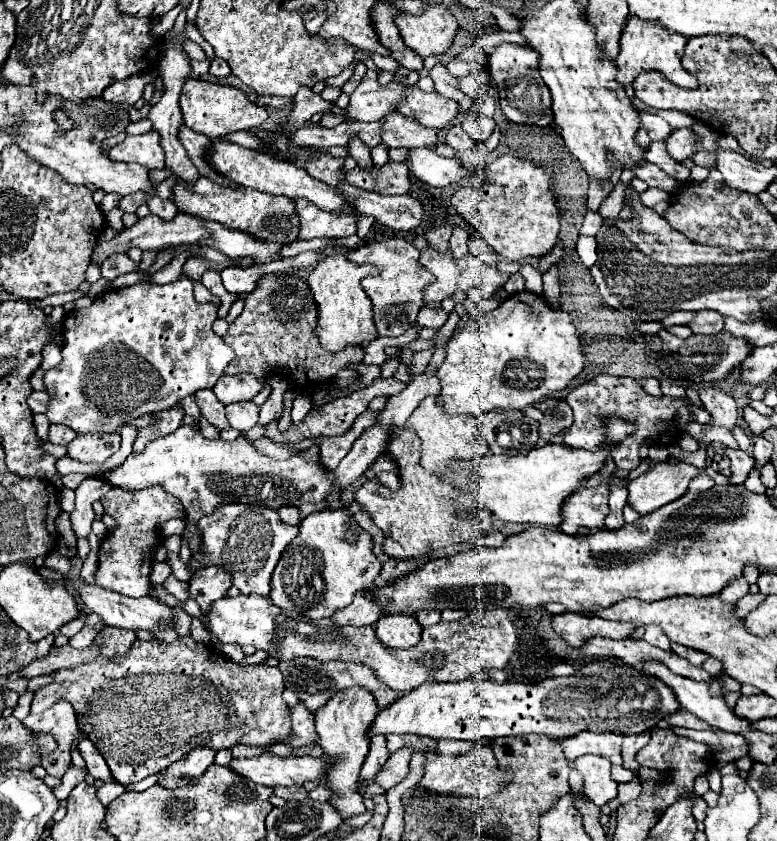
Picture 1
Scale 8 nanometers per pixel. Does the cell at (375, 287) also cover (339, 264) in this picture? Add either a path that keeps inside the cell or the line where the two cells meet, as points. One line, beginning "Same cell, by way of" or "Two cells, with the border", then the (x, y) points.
Two cells, with the border (347, 252), (348, 258), (356, 264), (368, 263), (373, 265), (378, 271), (377, 275), (374, 277), (368, 276), (361, 283), (373, 307)

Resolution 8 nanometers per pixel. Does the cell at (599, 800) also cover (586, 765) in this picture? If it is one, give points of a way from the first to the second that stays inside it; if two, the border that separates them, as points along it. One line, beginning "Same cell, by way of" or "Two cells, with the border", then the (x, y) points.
Same cell, by way of (598, 784)

